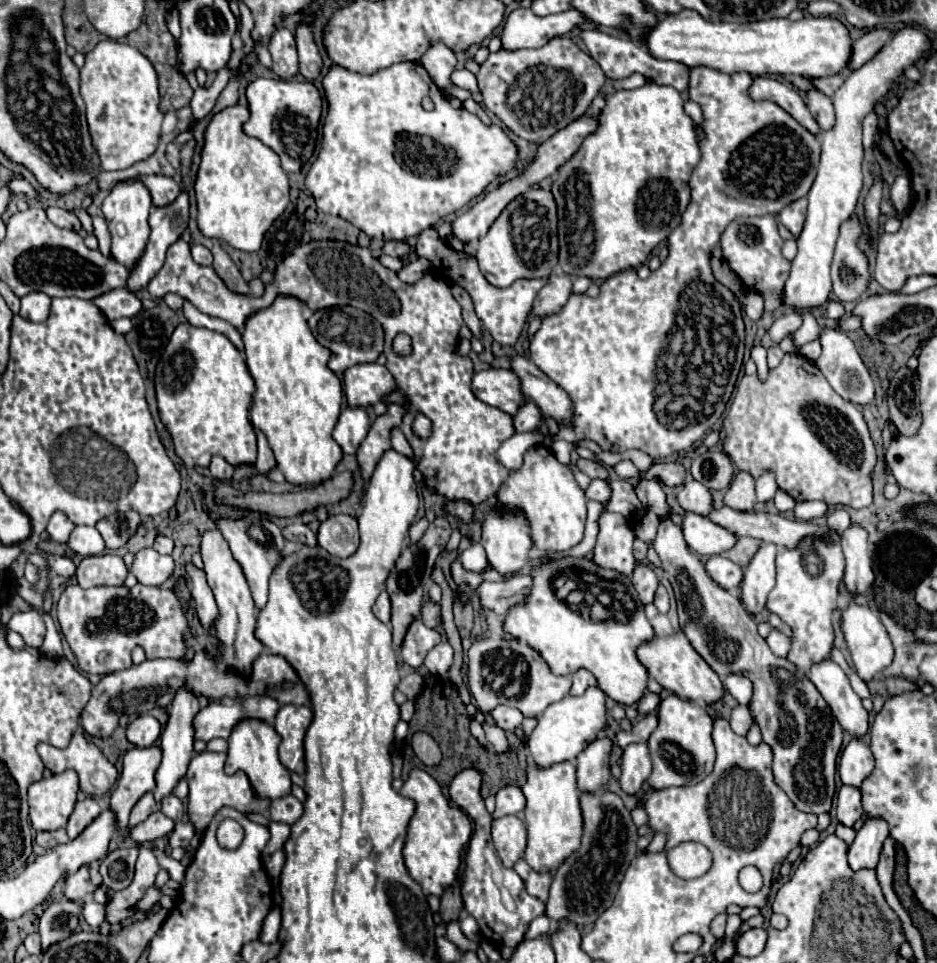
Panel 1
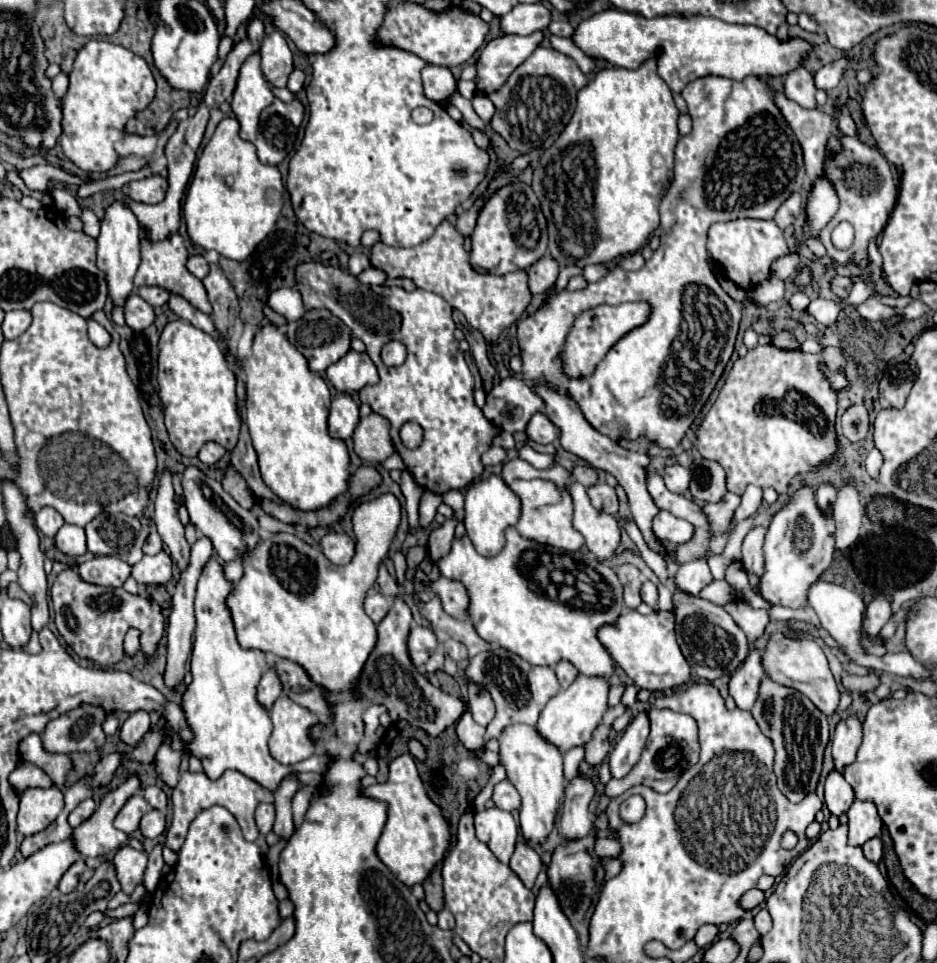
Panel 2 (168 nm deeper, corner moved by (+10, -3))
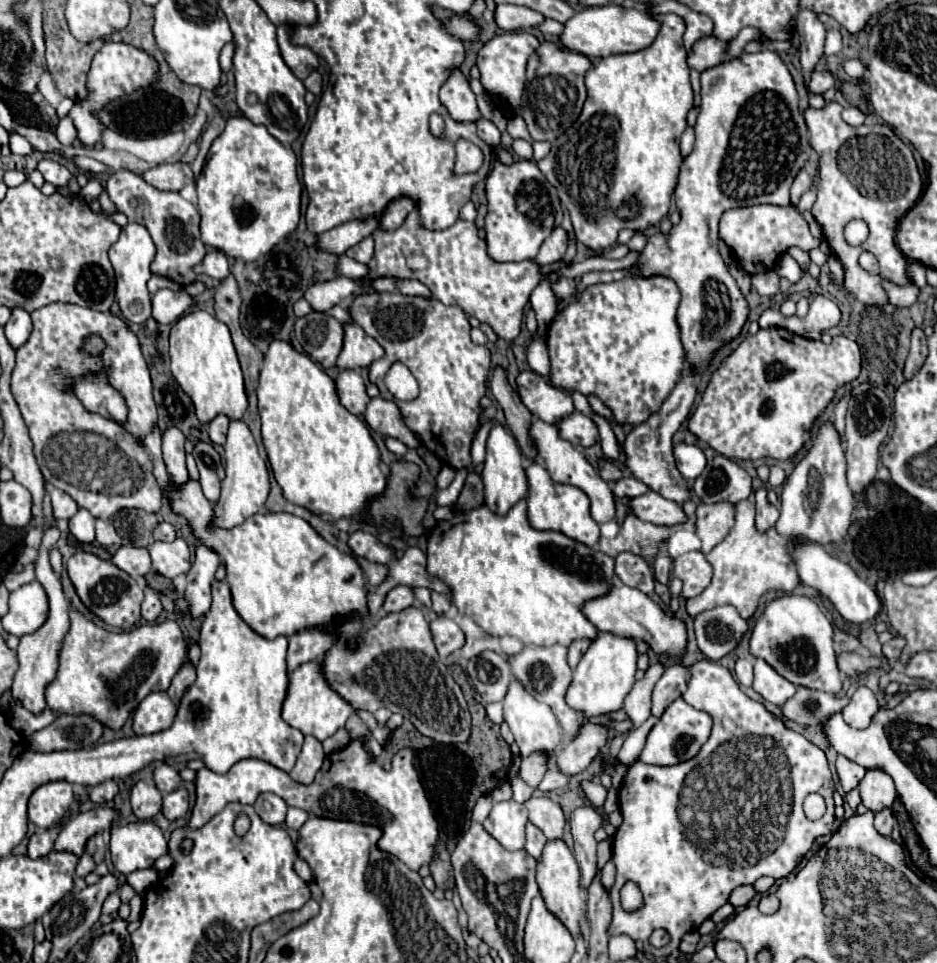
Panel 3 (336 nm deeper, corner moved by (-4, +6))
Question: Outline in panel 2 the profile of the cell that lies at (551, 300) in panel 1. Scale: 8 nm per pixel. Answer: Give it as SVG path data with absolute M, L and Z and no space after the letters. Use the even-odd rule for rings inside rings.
M544 254L528 268L528 278L532 294L546 294L558 278L558 262L550 254Z

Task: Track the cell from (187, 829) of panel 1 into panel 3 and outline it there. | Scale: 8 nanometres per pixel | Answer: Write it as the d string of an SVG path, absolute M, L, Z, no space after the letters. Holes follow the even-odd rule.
M140 869L130 873L130 877L126 877L126 881L138 891L138 893L146 893L156 881L158 881L158 873L156 869Z

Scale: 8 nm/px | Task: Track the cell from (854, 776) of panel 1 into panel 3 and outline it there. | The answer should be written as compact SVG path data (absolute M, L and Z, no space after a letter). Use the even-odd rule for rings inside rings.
M860 687L850 703L842 709L842 717L844 721L850 725L850 727L858 727L858 729L864 729L870 725L872 717L876 715L878 711L878 701L876 701L876 695L868 689L868 687Z

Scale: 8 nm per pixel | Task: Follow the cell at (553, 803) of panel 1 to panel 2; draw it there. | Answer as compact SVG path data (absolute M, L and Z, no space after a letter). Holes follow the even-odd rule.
M512 724L504 726L498 736L500 758L506 768L508 780L516 786L522 796L520 808L520 828L528 842L538 844L548 838L554 828L556 812L564 798L564 776L562 776L562 752L558 746L552 746L534 726Z

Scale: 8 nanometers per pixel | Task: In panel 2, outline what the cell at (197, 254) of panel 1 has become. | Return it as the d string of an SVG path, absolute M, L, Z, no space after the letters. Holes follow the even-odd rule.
M202 254L190 256L190 258L188 258L186 268L188 268L196 278L200 278L200 280L204 280L204 278L206 278L206 274L208 274L208 270L210 270L210 266L208 266L208 262L204 260L204 256L202 256Z

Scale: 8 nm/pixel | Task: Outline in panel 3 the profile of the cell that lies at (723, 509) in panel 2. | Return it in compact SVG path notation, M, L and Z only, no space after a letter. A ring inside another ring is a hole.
M712 503L712 505L698 505L696 509L696 533L702 539L702 553L710 553L714 545L718 545L732 529L736 517L734 503Z

